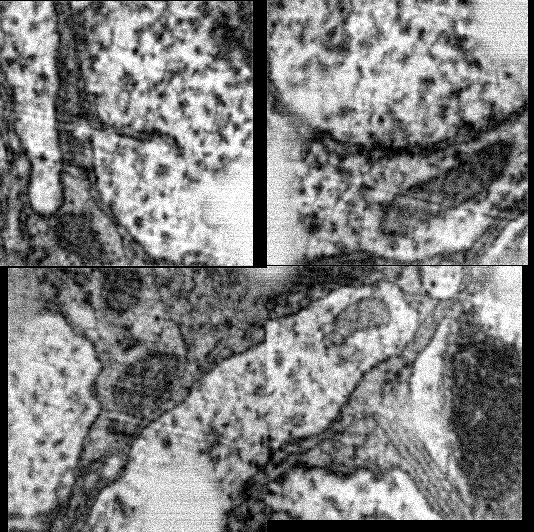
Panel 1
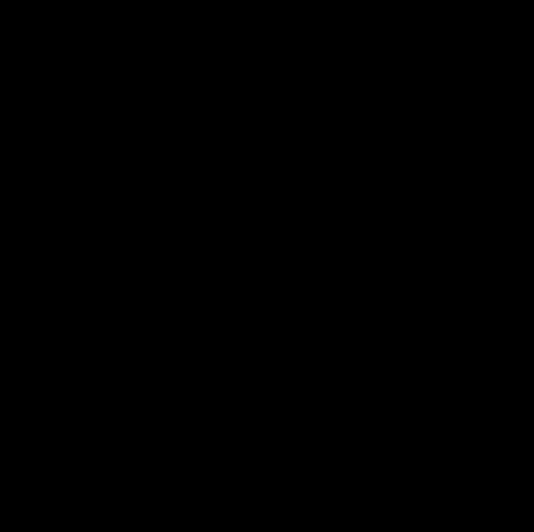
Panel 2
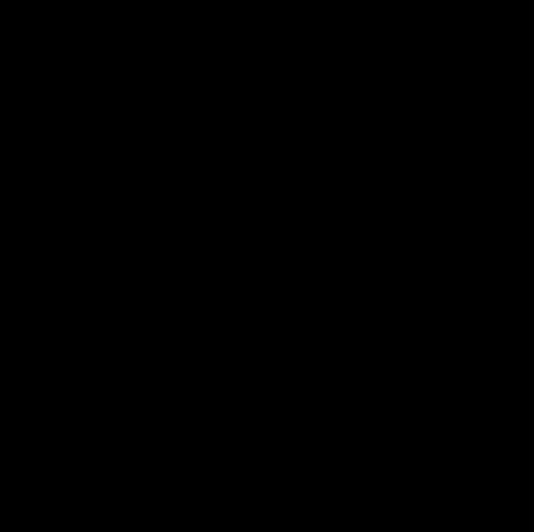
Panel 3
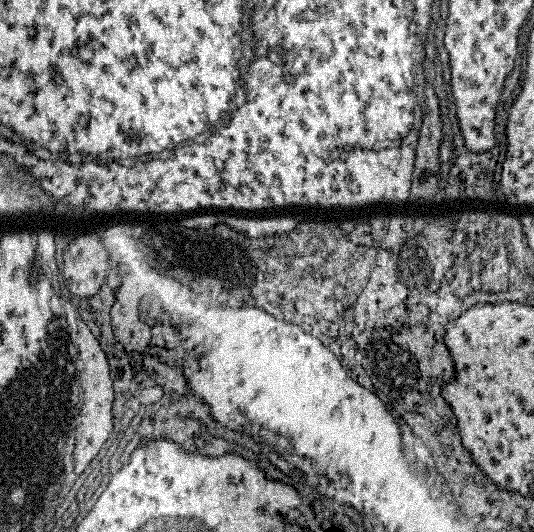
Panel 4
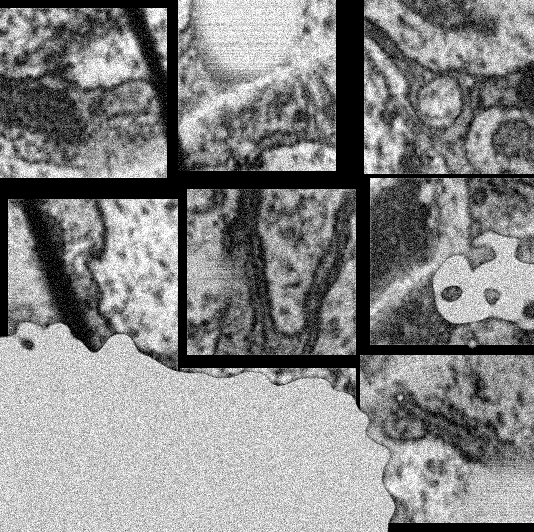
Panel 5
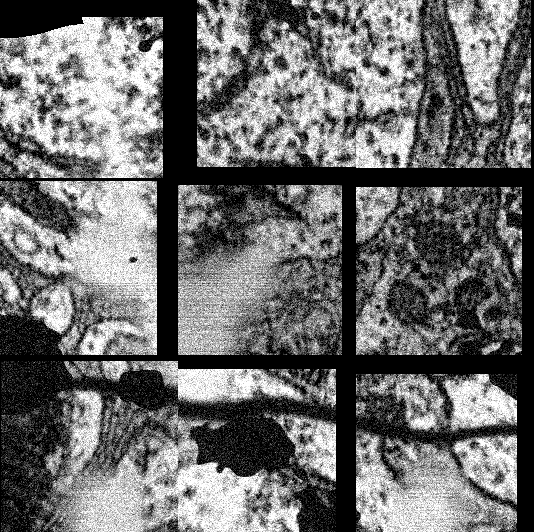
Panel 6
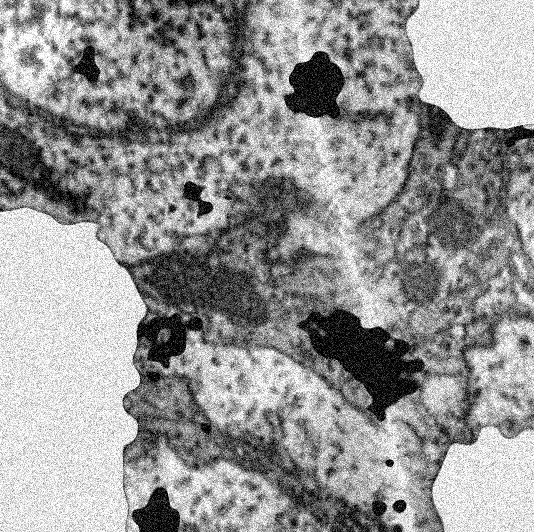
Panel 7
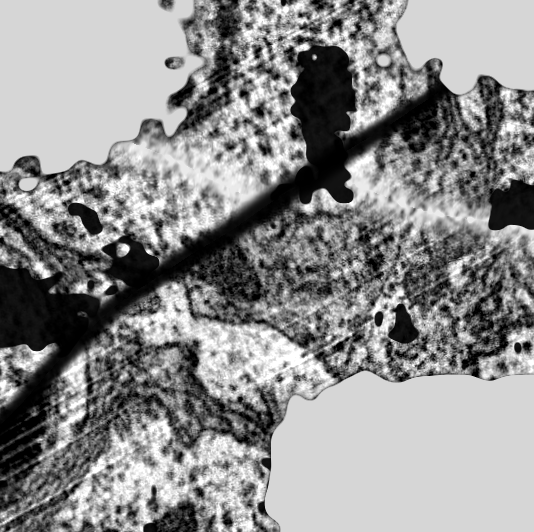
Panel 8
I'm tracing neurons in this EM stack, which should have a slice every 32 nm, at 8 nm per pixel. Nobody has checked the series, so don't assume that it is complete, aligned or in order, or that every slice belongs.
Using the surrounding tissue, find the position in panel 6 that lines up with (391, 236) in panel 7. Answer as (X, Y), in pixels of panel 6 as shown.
(379, 258)

